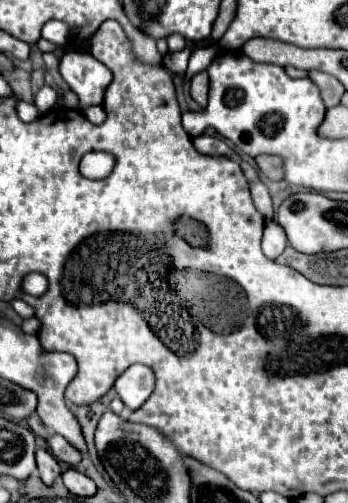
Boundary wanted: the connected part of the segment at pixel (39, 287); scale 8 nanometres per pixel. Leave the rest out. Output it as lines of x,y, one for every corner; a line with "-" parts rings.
28,274
22,282
22,290
30,296
42,296
48,290
48,280
42,274

